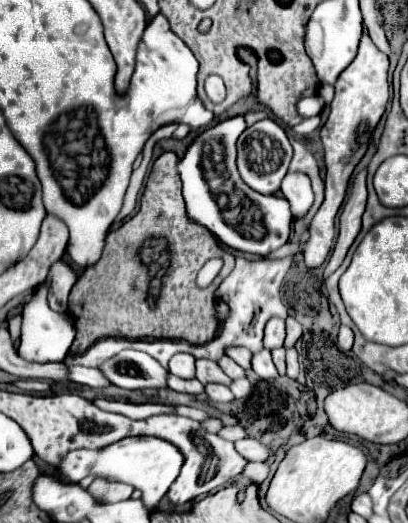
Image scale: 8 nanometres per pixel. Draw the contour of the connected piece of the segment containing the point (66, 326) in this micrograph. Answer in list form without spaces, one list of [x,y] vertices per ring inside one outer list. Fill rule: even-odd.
[[[44,282],[38,291],[36,297],[24,307],[22,311],[22,337],[20,337],[20,347],[18,353],[20,357],[24,357],[26,361],[36,361],[36,363],[52,363],[52,361],[64,361],[64,357],[68,355],[68,349],[74,341],[74,321],[62,313],[56,313],[48,307],[46,301],[46,293],[48,286]]]

